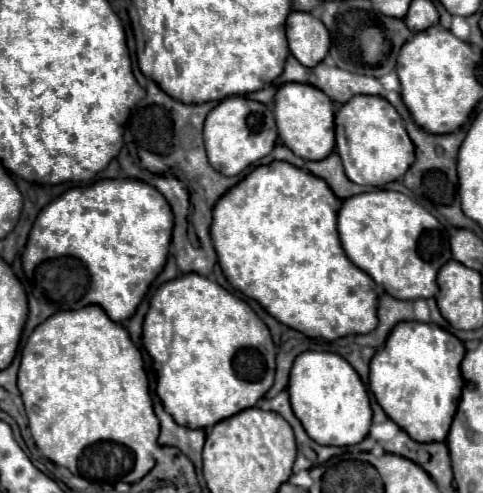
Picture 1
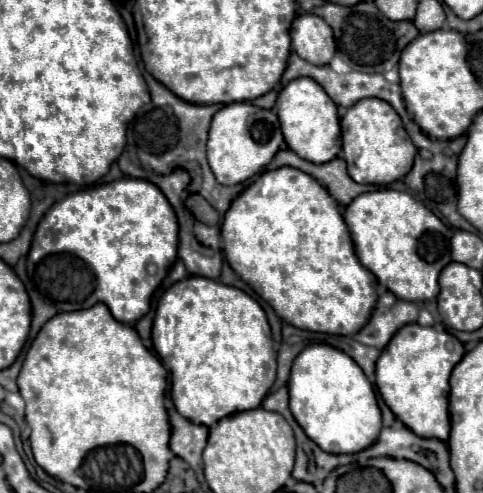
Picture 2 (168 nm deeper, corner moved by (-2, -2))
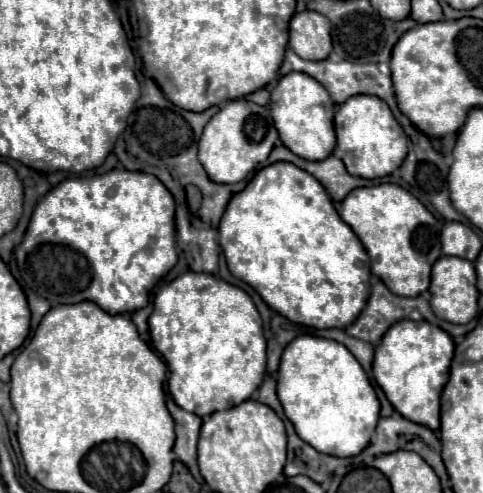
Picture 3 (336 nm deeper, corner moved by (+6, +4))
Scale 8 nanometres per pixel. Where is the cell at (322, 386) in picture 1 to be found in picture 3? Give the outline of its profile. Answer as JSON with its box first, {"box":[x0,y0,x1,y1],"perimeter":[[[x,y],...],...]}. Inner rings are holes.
{"box":[278,336,380,458],"perimeter":[[[298,336],[286,346],[278,370],[278,398],[304,442],[340,458],[360,454],[380,418],[380,402],[358,360],[346,346],[320,336]]]}

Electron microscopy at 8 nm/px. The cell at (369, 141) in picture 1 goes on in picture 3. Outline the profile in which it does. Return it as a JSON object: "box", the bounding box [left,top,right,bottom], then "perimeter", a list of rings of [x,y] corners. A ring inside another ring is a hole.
{"box":[333,94,408,180],"perimeter":[[[362,94],[356,98],[348,98],[348,102],[340,104],[338,112],[335,112],[334,127],[338,144],[333,154],[344,162],[346,170],[352,176],[368,180],[382,178],[392,174],[406,158],[408,136],[396,122],[388,104],[380,98],[362,96]]]}

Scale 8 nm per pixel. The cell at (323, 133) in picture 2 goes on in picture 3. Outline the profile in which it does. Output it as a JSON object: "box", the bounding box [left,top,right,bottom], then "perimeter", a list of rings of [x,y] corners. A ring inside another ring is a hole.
{"box":[270,74,336,160],"perimeter":[[[286,74],[272,88],[270,114],[280,140],[288,150],[306,160],[324,160],[336,146],[334,102],[330,94],[308,74]]]}

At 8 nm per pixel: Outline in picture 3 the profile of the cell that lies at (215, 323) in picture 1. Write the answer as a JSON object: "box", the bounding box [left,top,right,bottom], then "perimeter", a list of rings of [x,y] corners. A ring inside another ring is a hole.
{"box":[148,272,266,416],"perimeter":[[[184,272],[156,294],[148,326],[152,346],[168,366],[168,390],[174,402],[186,412],[208,416],[212,412],[238,406],[248,400],[264,380],[266,340],[262,334],[262,320],[252,298],[238,286],[232,286],[212,274]]]}

